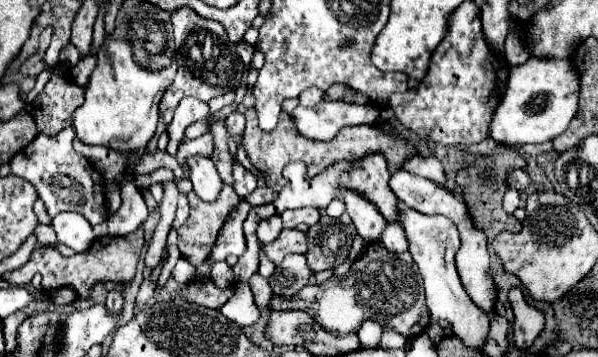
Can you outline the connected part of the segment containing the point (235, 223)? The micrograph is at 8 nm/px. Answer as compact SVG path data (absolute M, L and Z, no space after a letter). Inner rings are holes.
M241 200L239 204L233 208L233 212L229 214L229 218L225 220L221 232L219 232L219 238L213 246L213 252L211 252L211 258L197 266L197 278L209 278L209 266L213 260L225 260L227 254L245 254L245 234L243 234L243 222L247 218L251 210L251 204L245 200Z

